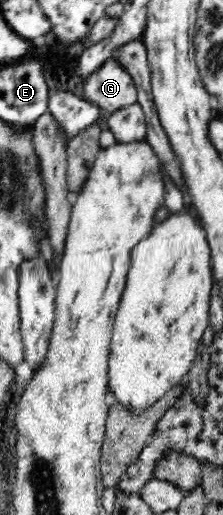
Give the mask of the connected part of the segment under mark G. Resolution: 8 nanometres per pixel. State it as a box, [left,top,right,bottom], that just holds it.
[82,58,138,118]

